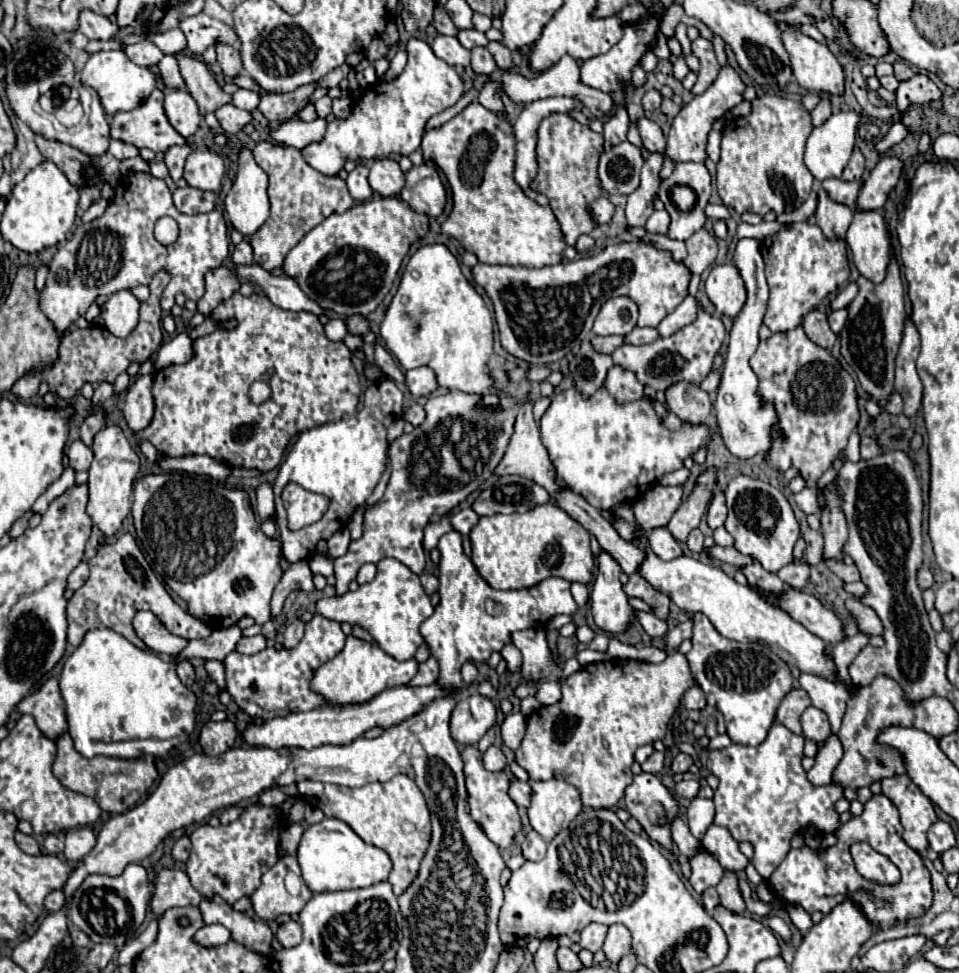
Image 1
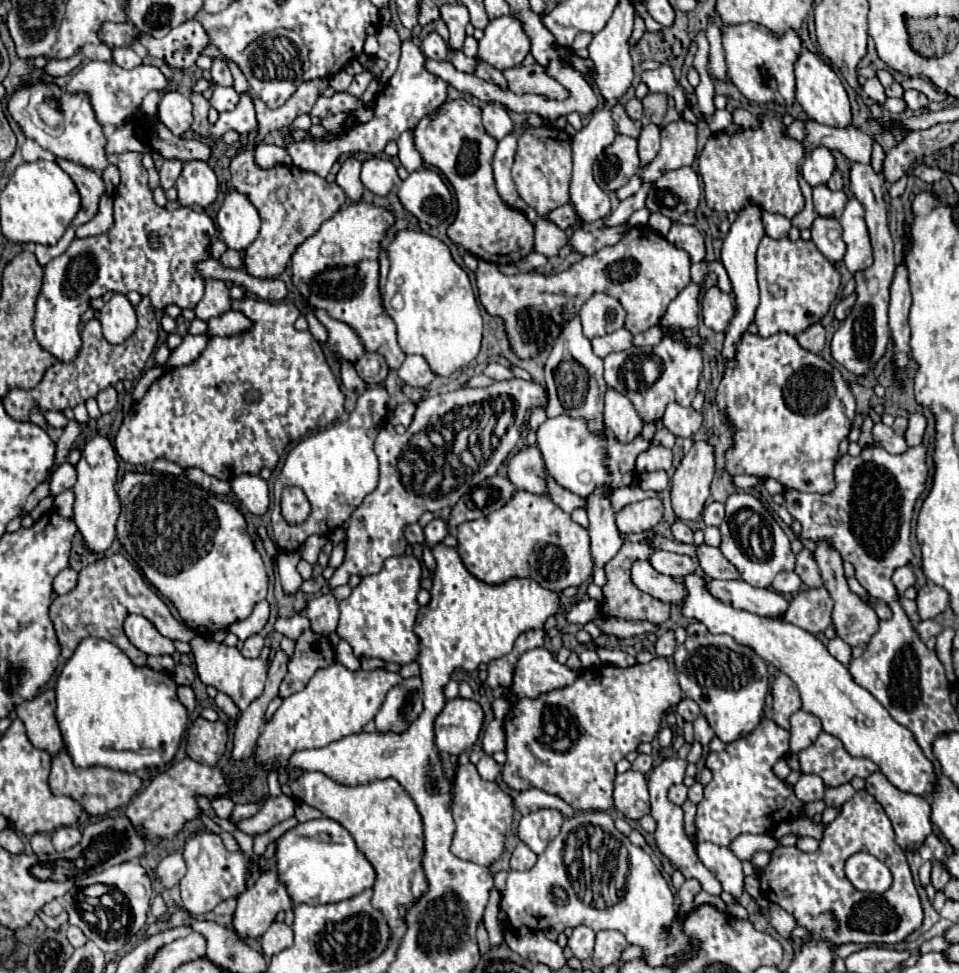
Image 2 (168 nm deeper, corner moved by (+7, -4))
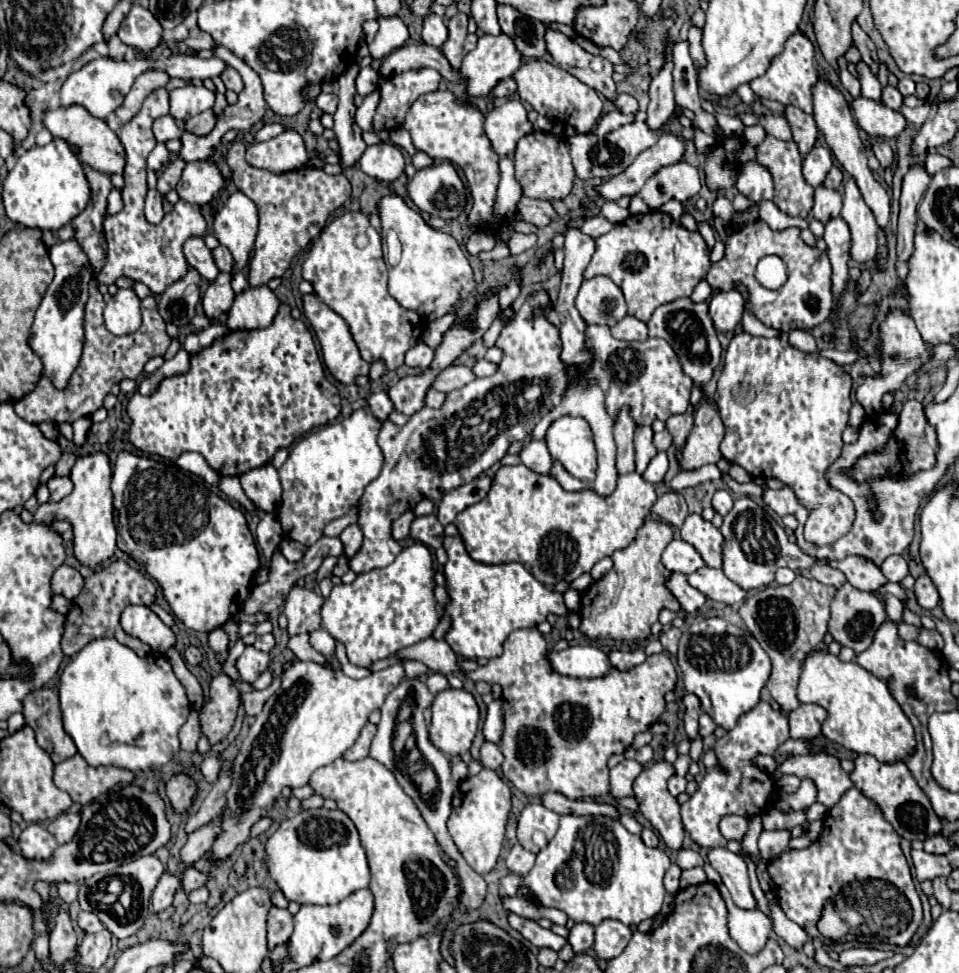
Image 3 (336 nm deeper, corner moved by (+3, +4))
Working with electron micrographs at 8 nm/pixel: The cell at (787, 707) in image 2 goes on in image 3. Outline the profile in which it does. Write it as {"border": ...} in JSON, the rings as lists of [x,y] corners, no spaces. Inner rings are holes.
{"border":[[[798,575],[790,585],[768,585],[760,591],[750,593],[738,609],[744,619],[750,635],[762,645],[772,661],[772,673],[766,687],[772,693],[772,699],[782,707],[784,713],[790,713],[800,705],[796,697],[798,677],[802,663],[812,653],[826,635],[826,623],[830,617],[830,603],[836,595],[836,589],[822,585],[820,581]]]}

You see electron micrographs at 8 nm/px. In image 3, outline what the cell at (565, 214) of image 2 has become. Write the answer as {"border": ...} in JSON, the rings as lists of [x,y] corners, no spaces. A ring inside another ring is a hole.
{"border":[[[522,197],[516,205],[516,213],[518,213],[518,219],[526,221],[526,223],[532,223],[536,227],[544,227],[552,221],[554,217],[554,209],[552,209],[552,203],[550,201],[540,201],[540,199],[530,199],[530,197]]]}

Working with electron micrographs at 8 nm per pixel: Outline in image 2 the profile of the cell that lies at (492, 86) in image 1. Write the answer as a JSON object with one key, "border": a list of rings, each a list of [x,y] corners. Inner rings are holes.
{"border":[[[488,103],[482,107],[482,121],[484,121],[484,129],[496,137],[502,139],[504,135],[508,135],[514,125],[508,117],[508,109],[504,109],[500,103]]]}

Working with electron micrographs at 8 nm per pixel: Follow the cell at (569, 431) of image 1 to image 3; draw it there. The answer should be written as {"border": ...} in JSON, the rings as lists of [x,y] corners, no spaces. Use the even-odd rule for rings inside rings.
{"border":[[[560,417],[546,433],[550,455],[564,465],[564,469],[580,481],[594,481],[596,477],[596,447],[592,429],[582,417]]]}

